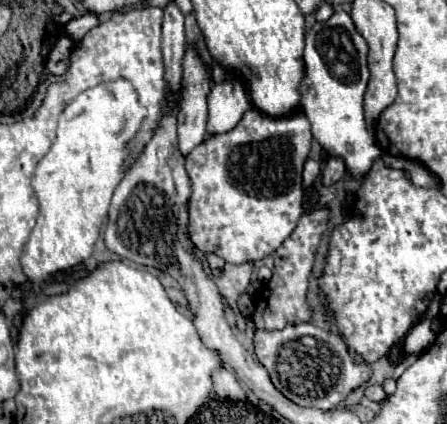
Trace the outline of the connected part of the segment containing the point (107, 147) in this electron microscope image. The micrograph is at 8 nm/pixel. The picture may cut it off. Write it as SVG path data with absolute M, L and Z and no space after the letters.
M127 79L87 89L65 107L57 139L39 161L33 177L41 209L21 253L23 273L29 281L47 281L57 271L67 271L93 253L101 223L107 219L111 195L123 179L127 141L133 139L145 115L147 109L139 105L135 89Z

